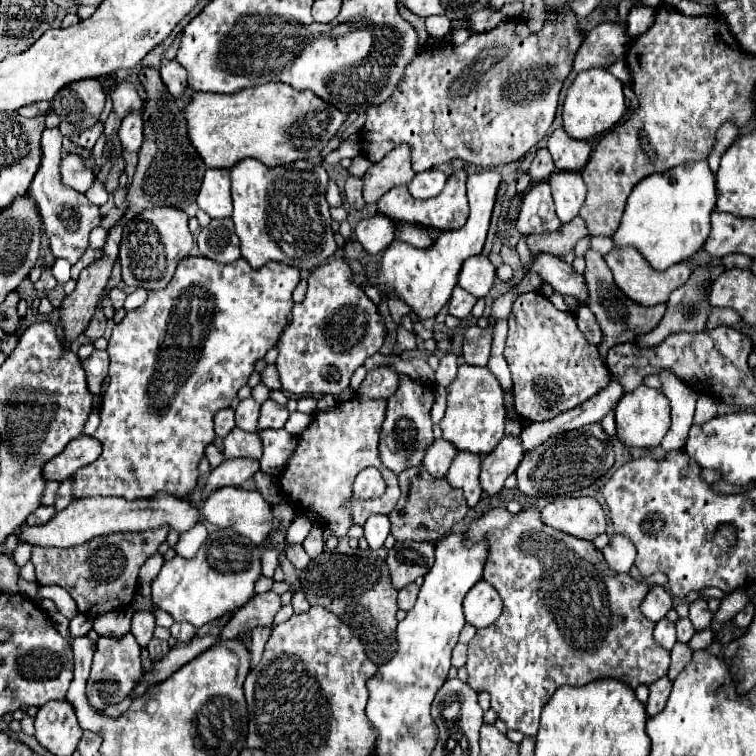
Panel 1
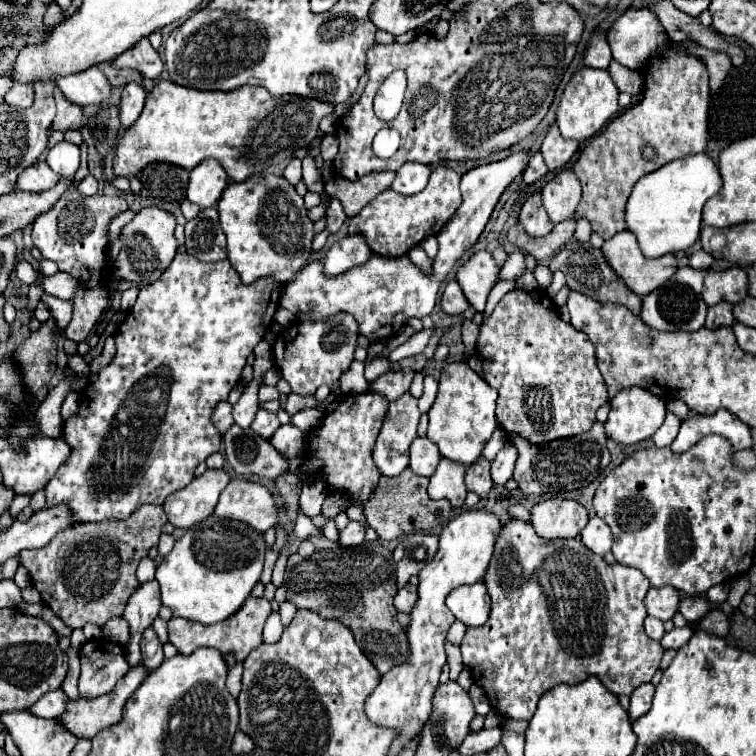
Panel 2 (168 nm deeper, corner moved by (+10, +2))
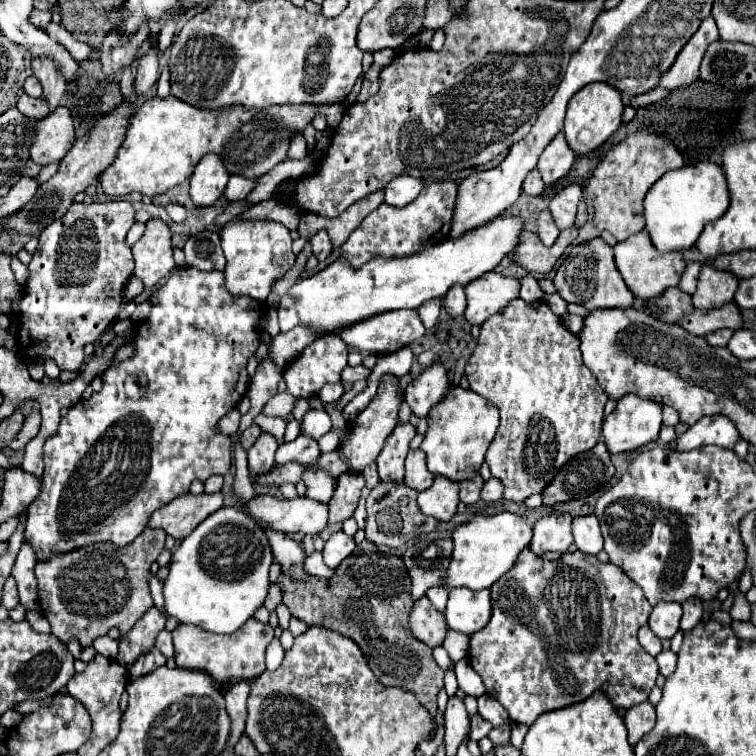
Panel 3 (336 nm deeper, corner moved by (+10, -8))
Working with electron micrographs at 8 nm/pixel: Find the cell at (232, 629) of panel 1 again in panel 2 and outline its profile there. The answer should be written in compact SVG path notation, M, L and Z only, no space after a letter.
M248 596L248 600L244 602L244 608L240 608L240 612L236 612L236 616L230 616L228 620L222 620L220 624L204 626L204 624L196 624L196 622L184 620L184 618L170 618L168 636L180 654L192 654L200 646L212 646L212 648L218 648L222 654L234 652L236 660L244 660L256 646L262 644L262 628L264 628L266 618L270 616L270 612L272 612L272 606L264 596L262 598Z

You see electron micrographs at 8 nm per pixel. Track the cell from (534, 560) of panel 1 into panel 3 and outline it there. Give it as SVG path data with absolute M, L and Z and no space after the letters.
M524 550L520 556L518 556L518 562L512 566L512 570L508 570L498 582L494 582L494 586L490 588L491 603L492 603L492 615L488 626L484 626L480 632L472 634L470 636L470 664L472 668L482 676L484 684L486 684L486 694L496 698L508 712L510 720L516 722L516 724L534 724L534 720L544 714L544 712L550 712L550 710L558 710L558 708L566 708L566 706L572 706L572 704L578 704L582 700L586 700L592 692L596 690L602 690L606 694L606 698L616 706L616 708L632 708L644 700L648 700L648 694L650 690L654 688L654 682L656 682L656 676L658 676L658 664L654 660L654 656L650 656L638 642L636 634L638 634L638 628L644 626L648 622L648 616L652 612L652 606L650 602L644 598L640 586L636 586L636 606L618 606L616 610L616 640L610 640L610 628L614 626L614 612L612 612L612 606L610 606L610 600L606 596L606 588L602 584L602 578L600 578L600 572L598 572L598 558L596 556L588 556L588 554L582 554L582 552L568 552L564 554L560 560L554 560L554 562L548 562L548 560L540 560L534 556L532 550Z

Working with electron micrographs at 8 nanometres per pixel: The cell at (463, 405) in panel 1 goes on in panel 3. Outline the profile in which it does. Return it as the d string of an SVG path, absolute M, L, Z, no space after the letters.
M454 386L442 402L428 414L428 430L420 444L426 454L426 466L434 476L444 476L452 482L474 478L484 462L484 454L498 430L498 410L492 402L472 390Z

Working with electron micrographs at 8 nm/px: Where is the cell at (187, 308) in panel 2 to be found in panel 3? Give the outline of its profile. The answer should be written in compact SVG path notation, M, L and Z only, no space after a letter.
M176 268L166 282L156 290L156 294L150 298L156 304L150 310L150 316L146 322L138 324L134 330L134 344L136 344L136 358L118 362L110 366L104 376L104 388L98 394L92 394L88 400L80 400L76 406L68 408L58 424L56 434L44 442L44 476L42 476L42 492L40 496L30 504L28 508L28 518L26 518L26 528L24 528L24 542L32 544L36 552L36 560L42 562L44 558L50 558L52 554L62 554L68 550L78 550L80 546L88 546L94 542L114 542L116 546L128 546L134 538L142 534L146 528L148 518L152 516L154 510L166 506L174 498L188 494L190 484L194 480L206 482L214 474L228 474L232 466L232 438L230 436L220 436L218 432L218 422L224 414L228 414L232 408L238 406L242 396L246 394L248 388L248 372L246 364L248 358L256 352L260 344L260 336L254 326L248 326L248 320L244 320L246 308L251 308L254 300L247 296L234 296L226 290L224 286L224 274L222 272L202 272L194 268Z

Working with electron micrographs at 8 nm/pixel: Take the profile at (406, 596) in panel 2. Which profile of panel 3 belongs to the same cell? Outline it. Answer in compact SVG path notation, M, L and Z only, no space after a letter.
M424 596L414 604L414 610L410 614L410 628L414 636L422 642L426 642L430 648L442 646L444 636L448 632L444 614L432 606L432 602Z

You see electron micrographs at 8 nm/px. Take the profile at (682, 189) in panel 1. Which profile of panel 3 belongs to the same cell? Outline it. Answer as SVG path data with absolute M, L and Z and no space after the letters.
M714 162L688 164L664 174L644 198L646 230L658 252L686 252L690 250L708 222L718 220L730 206L728 184L722 168Z

